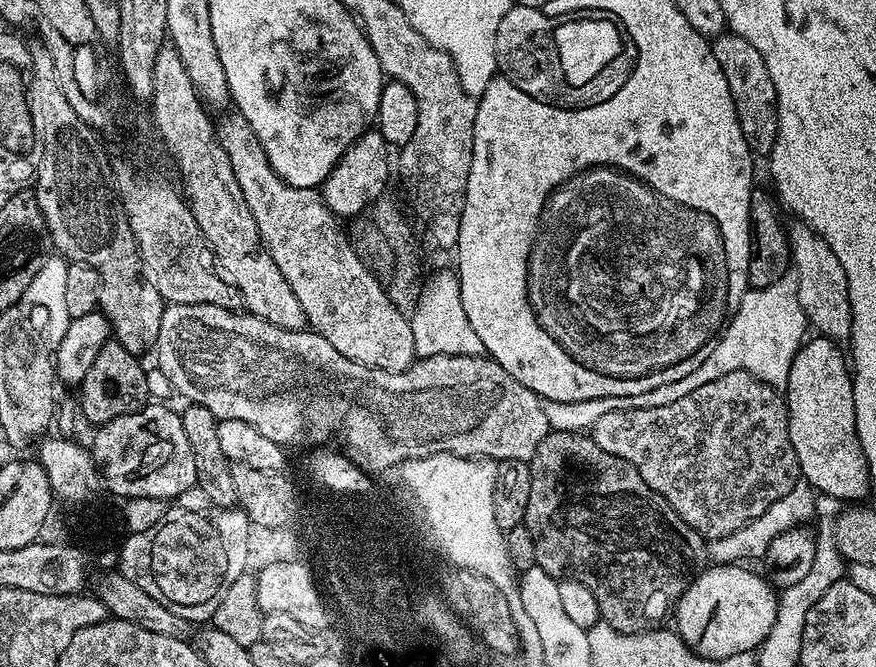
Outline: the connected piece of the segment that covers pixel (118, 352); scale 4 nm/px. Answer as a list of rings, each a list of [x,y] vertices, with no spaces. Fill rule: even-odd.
[[[114,338],[98,350],[98,358],[94,358],[90,370],[86,370],[86,378],[78,385],[78,408],[92,426],[99,426],[118,418],[122,414],[137,412],[149,403],[148,376],[139,364],[137,353],[126,350]]]

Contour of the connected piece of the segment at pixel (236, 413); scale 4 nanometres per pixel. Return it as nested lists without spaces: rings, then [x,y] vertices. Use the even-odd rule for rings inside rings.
[[[168,304],[162,314],[162,326],[158,330],[154,355],[156,355],[156,364],[160,367],[161,374],[172,383],[173,390],[178,395],[185,396],[188,404],[206,406],[206,410],[210,410],[210,414],[214,414],[217,421],[250,422],[250,426],[254,426],[254,430],[259,430],[261,434],[266,434],[266,438],[285,446],[291,446],[291,444],[328,446],[333,443],[331,440],[337,440],[340,443],[336,443],[339,451],[366,473],[369,473],[372,468],[377,468],[380,474],[387,474],[392,467],[393,471],[405,460],[418,461],[427,456],[439,456],[442,452],[497,462],[501,460],[531,461],[542,438],[546,438],[550,431],[544,409],[545,401],[536,396],[534,390],[522,386],[522,382],[518,382],[518,378],[506,374],[506,370],[502,370],[502,366],[498,366],[496,360],[484,354],[480,356],[426,357],[417,359],[404,372],[387,372],[377,368],[368,368],[364,364],[359,364],[338,354],[338,350],[334,350],[334,346],[330,346],[330,342],[326,342],[326,338],[322,338],[316,332],[282,330],[278,326],[252,315],[247,310],[219,308],[213,304]]]

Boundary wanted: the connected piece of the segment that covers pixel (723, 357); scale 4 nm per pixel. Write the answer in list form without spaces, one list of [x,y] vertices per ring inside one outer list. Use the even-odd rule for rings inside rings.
[[[791,279],[779,280],[774,282],[774,286],[766,286],[765,288],[749,287],[748,291],[744,293],[734,318],[726,326],[718,346],[714,346],[710,358],[706,358],[706,362],[702,362],[694,371],[686,374],[686,378],[678,378],[678,382],[666,382],[662,386],[654,386],[654,390],[646,390],[646,394],[634,394],[636,400],[632,400],[632,408],[670,406],[670,402],[678,402],[678,398],[690,394],[690,390],[698,390],[698,386],[706,386],[706,382],[714,382],[714,378],[722,378],[722,374],[727,372],[749,372],[754,374],[754,378],[766,382],[772,388],[783,389],[788,383],[792,356],[801,339],[800,332],[796,329],[796,316],[798,320],[798,312],[794,307],[794,284]]]

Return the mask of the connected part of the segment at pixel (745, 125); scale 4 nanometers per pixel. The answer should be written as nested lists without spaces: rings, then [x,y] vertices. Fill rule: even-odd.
[[[731,30],[715,37],[711,45],[714,58],[718,58],[718,66],[722,66],[722,74],[726,74],[726,86],[730,86],[734,110],[738,114],[738,126],[742,126],[742,138],[746,138],[748,149],[753,154],[767,157],[778,138],[778,106],[770,70],[766,70],[762,54],[758,54],[758,50],[754,50],[746,38],[737,36]]]

